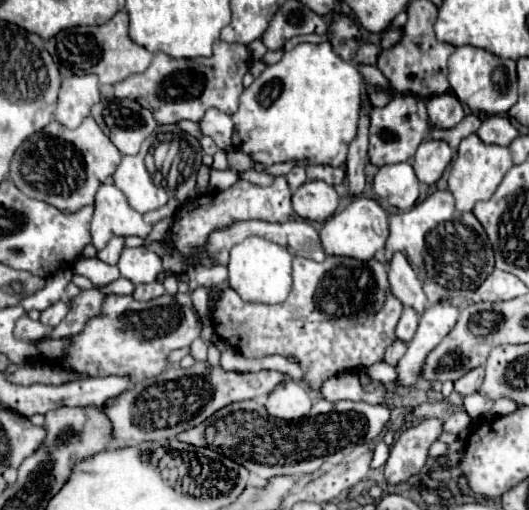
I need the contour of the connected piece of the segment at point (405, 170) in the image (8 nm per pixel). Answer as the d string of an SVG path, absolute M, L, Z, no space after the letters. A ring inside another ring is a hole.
M411 163L383 165L375 175L373 189L379 197L389 201L389 205L401 211L411 209L419 197L419 181Z

